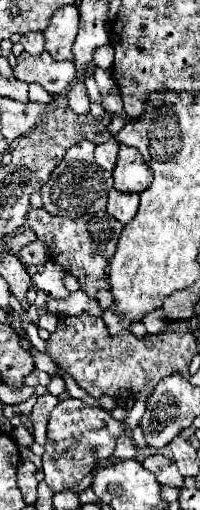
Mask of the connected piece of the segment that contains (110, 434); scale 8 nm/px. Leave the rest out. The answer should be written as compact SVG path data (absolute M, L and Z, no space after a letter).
M67 397L57 403L57 407L51 413L49 425L47 425L47 445L43 453L43 471L45 471L45 483L57 493L67 491L75 487L89 471L93 471L95 463L101 459L111 457L117 437L125 431L131 431L139 425L139 419L145 413L145 401L135 403L125 417L125 425L121 421L115 421L111 413L87 405L81 399Z

